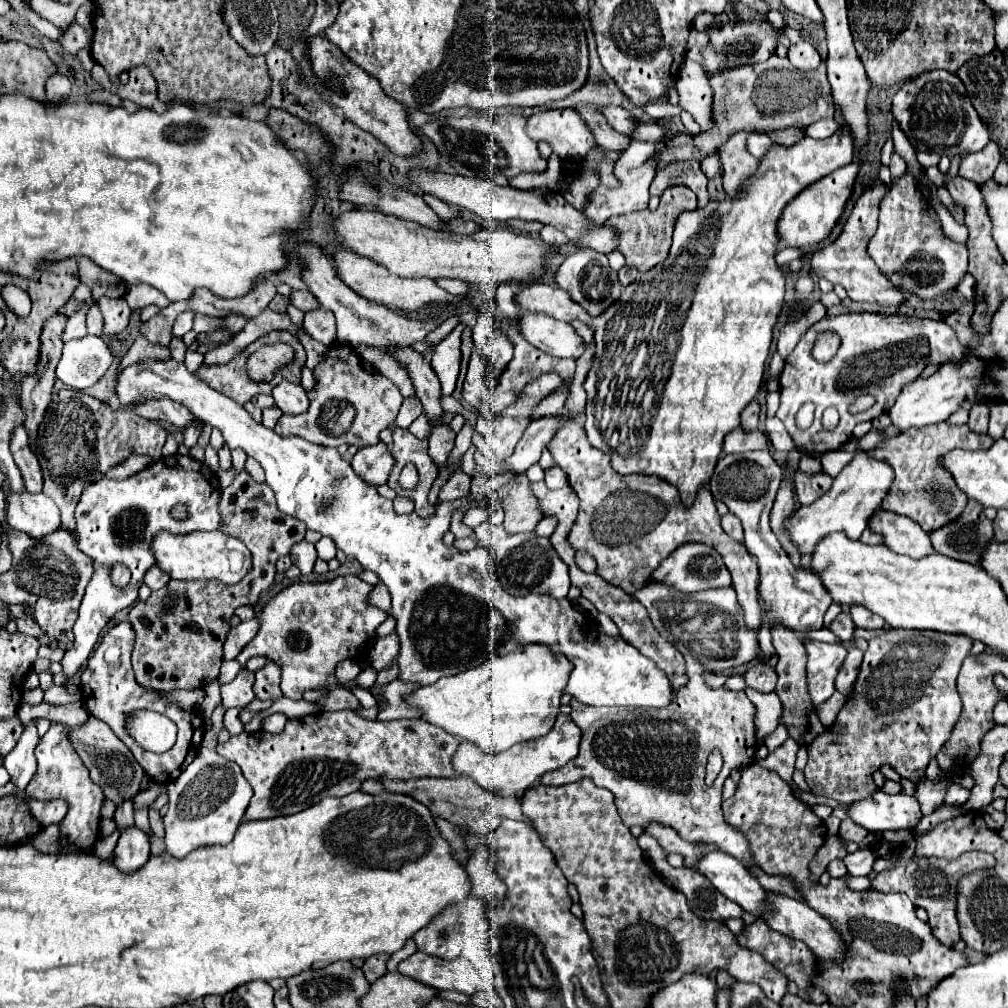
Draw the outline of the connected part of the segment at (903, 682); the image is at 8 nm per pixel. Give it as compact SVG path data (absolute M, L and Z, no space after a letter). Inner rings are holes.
M888 630L886 634L872 638L868 650L864 652L860 674L854 684L854 694L840 710L834 726L826 730L824 738L816 738L808 746L808 766L804 770L804 776L810 776L810 780L814 780L808 782L810 790L840 804L854 804L856 800L864 800L878 790L878 786L872 782L872 772L882 764L890 764L904 778L920 782L924 778L926 766L936 758L944 742L948 742L952 726L960 718L962 702L956 692L956 676L962 660L970 654L970 648L972 640L968 640L968 636L932 630L922 630L918 634L910 630ZM900 642L912 642L914 652L910 652L910 656L894 656L894 644Z

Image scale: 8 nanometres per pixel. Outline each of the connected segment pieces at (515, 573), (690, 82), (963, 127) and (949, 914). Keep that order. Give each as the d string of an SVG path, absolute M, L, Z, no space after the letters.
M490 522L480 524L476 528L476 536L480 540L480 546L490 548L494 558L492 570L496 576L500 576L498 580L502 582L504 590L508 590L514 596L526 596L530 592L538 592L538 594L550 594L552 598L566 598L570 588L568 566L560 560L548 538L536 538L532 532L508 534L502 526L494 526Z
M694 58L684 60L680 66L680 76L676 80L676 90L680 94L680 108L688 110L694 120L700 124L702 130L708 130L712 120L712 88L708 84L708 78L700 64L696 64Z
M930 70L904 84L894 96L892 114L916 152L936 152L938 156L954 158L978 152L990 140L990 130L972 108L962 80L946 70Z
M962 854L956 862L936 860L936 858L916 858L912 862L902 862L896 868L880 872L872 880L872 890L878 892L904 892L912 900L914 906L920 906L928 912L928 924L932 928L932 934L948 948L952 948L956 942L960 942L958 932L958 920L956 920L956 896L958 896L958 880L966 874L972 874L982 868L992 868L996 864L992 854Z

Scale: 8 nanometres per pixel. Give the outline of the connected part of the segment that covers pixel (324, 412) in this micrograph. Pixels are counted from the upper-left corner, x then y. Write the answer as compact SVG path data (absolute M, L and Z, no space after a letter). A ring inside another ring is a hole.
M336 344L330 346L324 356L322 362L314 368L314 388L308 390L308 400L310 400L310 408L308 412L300 414L300 416L286 416L282 414L278 424L274 426L274 432L280 436L302 436L314 444L322 444L322 446L340 446L340 444L348 444L348 446L370 446L380 442L380 432L384 428L388 428L390 422L396 420L400 406L404 402L398 386L394 382L390 382L386 376L376 376L370 374L360 356L356 354L356 350L352 350L348 344ZM342 404L352 404L356 408L356 418L352 422L352 426L340 434L334 436L332 428L338 416L338 410Z

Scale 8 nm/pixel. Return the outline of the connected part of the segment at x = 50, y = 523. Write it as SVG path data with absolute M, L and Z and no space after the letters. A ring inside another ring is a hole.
M10 492L8 496L8 524L32 538L48 536L60 528L60 512L56 504L40 494Z

